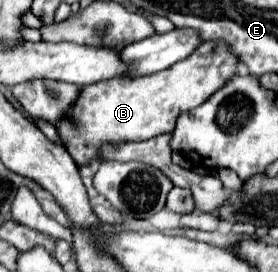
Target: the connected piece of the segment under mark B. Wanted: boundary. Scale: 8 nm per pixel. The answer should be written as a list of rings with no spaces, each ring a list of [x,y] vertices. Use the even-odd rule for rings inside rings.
[[[222,40],[202,42],[192,56],[172,64],[166,70],[146,74],[146,76],[120,76],[90,84],[82,88],[78,102],[74,104],[70,120],[56,124],[66,150],[78,162],[78,166],[88,164],[98,156],[98,150],[106,142],[126,142],[126,140],[148,140],[160,134],[172,132],[180,112],[192,110],[204,104],[214,92],[226,86],[226,82],[236,76],[240,58]]]

